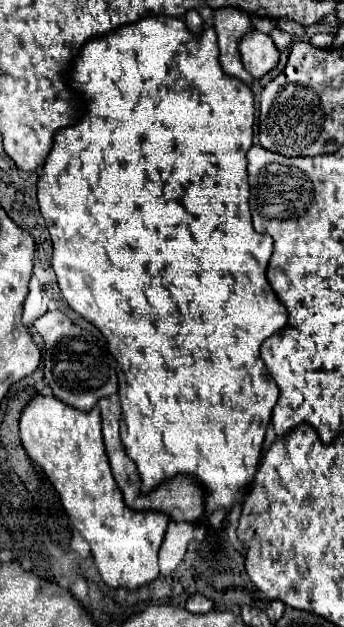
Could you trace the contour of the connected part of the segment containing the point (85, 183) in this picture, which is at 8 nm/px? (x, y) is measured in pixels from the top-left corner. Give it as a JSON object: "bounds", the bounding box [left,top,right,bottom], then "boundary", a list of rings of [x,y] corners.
{"bounds":[37,16,287,528],"boundary":[[[151,16],[151,18],[145,18],[145,20],[139,20],[137,24],[129,24],[129,26],[123,26],[123,28],[117,28],[105,36],[99,36],[99,38],[93,38],[89,40],[77,60],[75,60],[75,68],[71,72],[71,84],[75,84],[75,90],[79,90],[85,100],[87,100],[87,114],[75,124],[75,126],[67,126],[63,130],[59,130],[55,134],[55,144],[47,156],[47,162],[43,166],[43,174],[39,178],[39,190],[37,190],[37,200],[39,200],[39,208],[41,208],[41,214],[47,222],[47,230],[51,234],[51,240],[53,240],[53,270],[57,274],[57,282],[59,282],[59,288],[61,288],[61,294],[63,298],[67,300],[67,304],[79,314],[83,316],[87,322],[91,322],[93,326],[97,326],[101,330],[101,334],[107,338],[109,342],[109,348],[111,348],[111,354],[117,356],[117,362],[119,362],[119,402],[121,402],[121,410],[123,410],[123,422],[127,428],[121,428],[121,440],[123,440],[123,446],[125,446],[125,452],[127,456],[137,464],[137,470],[141,474],[141,492],[147,494],[151,490],[155,490],[159,484],[171,480],[173,476],[191,476],[191,478],[197,478],[197,482],[205,488],[205,512],[203,516],[195,522],[195,526],[205,526],[205,528],[211,528],[211,514],[221,510],[225,514],[229,514],[233,510],[235,504],[239,504],[243,500],[243,496],[249,492],[249,484],[253,484],[255,480],[255,472],[259,468],[259,460],[261,460],[261,452],[263,452],[263,442],[265,442],[265,430],[267,430],[267,424],[271,420],[271,412],[273,412],[273,406],[277,402],[277,396],[279,396],[279,388],[275,384],[275,380],[269,376],[261,356],[259,356],[259,346],[265,338],[269,338],[271,334],[275,334],[277,330],[281,330],[283,326],[287,326],[287,308],[283,308],[283,302],[275,296],[275,290],[271,288],[269,280],[267,280],[267,264],[269,264],[269,258],[271,258],[271,252],[273,252],[273,238],[267,236],[267,234],[259,234],[253,230],[253,224],[251,224],[251,212],[249,212],[249,182],[247,182],[247,150],[251,148],[253,144],[253,118],[255,118],[255,100],[253,100],[253,92],[251,88],[247,88],[241,80],[233,78],[233,76],[227,76],[221,66],[219,66],[219,48],[217,44],[213,42],[211,38],[211,28],[205,26],[201,38],[195,38],[183,20],[175,20],[175,18],[169,18],[169,16]]]}

